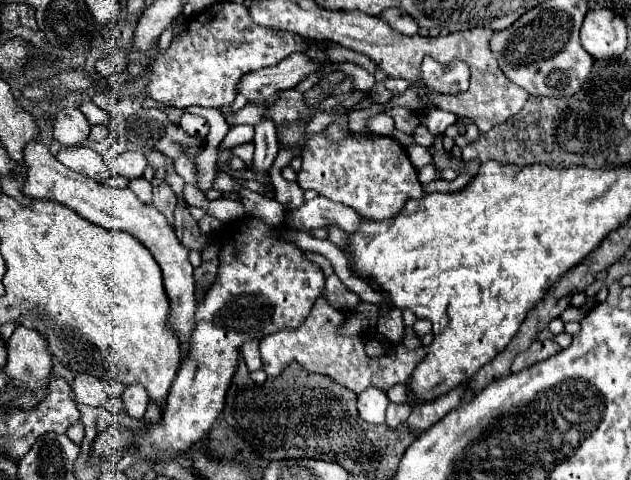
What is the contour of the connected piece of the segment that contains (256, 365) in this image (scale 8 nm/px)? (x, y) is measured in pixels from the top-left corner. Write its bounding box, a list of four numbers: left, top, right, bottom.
[241,340,261,372]

